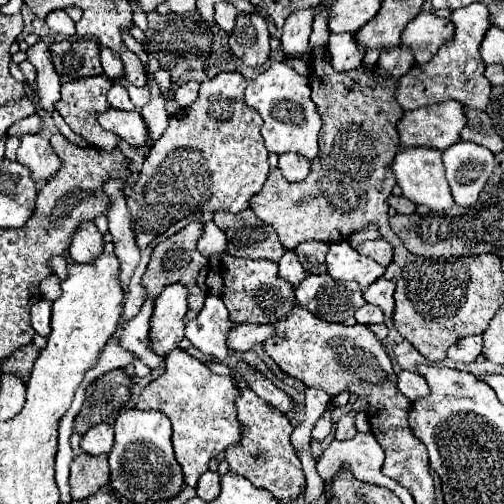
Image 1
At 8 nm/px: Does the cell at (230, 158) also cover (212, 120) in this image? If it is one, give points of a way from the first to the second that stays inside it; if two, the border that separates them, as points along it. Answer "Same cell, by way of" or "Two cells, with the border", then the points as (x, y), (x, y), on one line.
Same cell, by way of (229, 160)

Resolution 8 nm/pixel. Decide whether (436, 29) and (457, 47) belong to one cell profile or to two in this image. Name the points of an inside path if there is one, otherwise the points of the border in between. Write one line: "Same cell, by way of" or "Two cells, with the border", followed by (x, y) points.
Two cells, with the border (416, 64), (428, 63), (437, 54), (441, 45), (453, 38), (454, 27), (449, 18)

